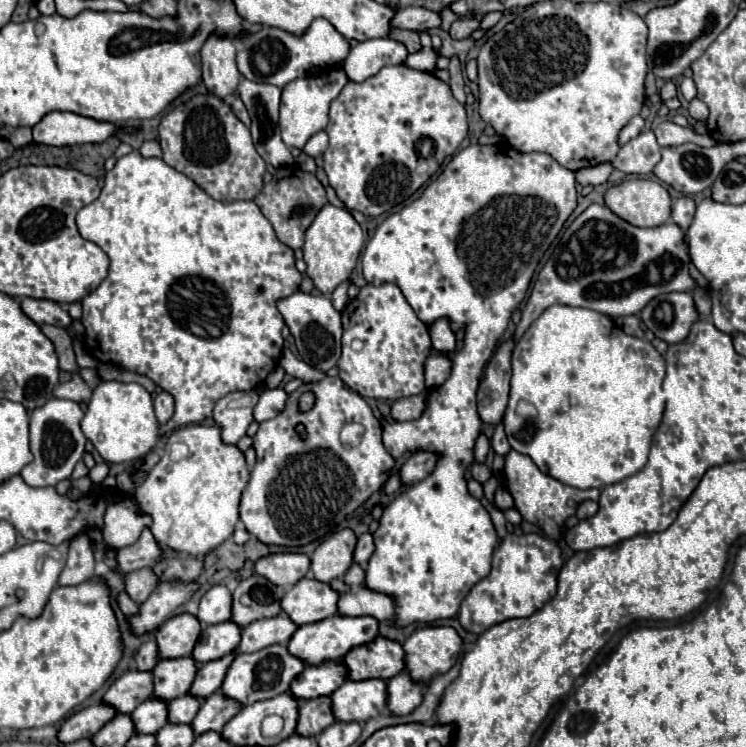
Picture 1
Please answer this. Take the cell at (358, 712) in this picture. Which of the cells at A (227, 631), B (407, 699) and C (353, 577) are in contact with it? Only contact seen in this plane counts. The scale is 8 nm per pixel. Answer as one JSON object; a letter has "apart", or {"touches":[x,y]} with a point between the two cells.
{"A":"apart","B":{"touches":[386,697]},"C":"apart"}

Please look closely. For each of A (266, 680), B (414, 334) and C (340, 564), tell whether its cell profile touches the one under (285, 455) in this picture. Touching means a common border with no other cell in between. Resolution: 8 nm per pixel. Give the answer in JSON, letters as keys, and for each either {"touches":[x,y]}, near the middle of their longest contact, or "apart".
{"A":"apart","B":{"touches":[350,387]},"C":{"touches":[328,535]}}

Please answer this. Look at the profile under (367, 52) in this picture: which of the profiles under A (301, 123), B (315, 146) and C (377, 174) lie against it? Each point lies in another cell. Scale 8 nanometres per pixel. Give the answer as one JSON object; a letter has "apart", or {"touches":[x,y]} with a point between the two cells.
{"A":{"touches":[345,74]},"B":"apart","C":{"touches":[374,74]}}

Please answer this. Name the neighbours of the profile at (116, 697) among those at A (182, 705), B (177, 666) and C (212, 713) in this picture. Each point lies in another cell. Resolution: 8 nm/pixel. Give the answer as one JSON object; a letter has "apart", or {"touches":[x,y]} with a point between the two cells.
{"A":"apart","B":{"touches":[152,683]},"C":"apart"}

